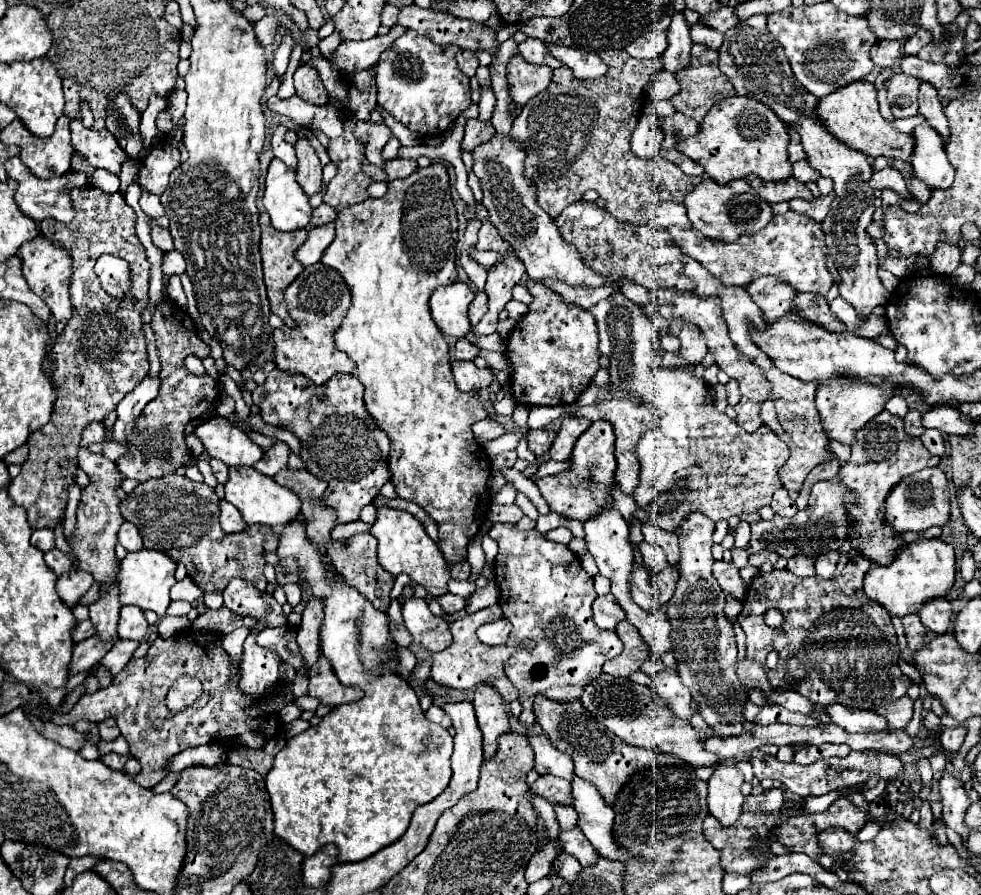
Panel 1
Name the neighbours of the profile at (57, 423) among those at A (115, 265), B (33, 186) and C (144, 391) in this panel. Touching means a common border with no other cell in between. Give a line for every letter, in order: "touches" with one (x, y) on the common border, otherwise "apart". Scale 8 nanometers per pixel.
A: touches (99, 280)
B: touches (62, 221)
C: touches (130, 391)

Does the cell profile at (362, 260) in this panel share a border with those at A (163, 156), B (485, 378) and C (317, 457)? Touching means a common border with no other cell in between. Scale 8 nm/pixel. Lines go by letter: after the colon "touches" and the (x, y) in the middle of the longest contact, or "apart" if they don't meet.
A: apart
B: touches (455, 381)
C: touches (377, 424)

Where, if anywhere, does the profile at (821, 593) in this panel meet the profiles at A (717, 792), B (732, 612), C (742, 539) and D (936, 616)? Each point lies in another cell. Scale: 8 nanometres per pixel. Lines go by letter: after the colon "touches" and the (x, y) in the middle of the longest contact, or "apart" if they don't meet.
A: apart
B: touches (741, 610)
C: apart
D: apart

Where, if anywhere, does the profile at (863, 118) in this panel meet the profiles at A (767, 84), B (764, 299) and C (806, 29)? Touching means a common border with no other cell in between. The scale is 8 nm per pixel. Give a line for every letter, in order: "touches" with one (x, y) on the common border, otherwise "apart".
A: touches (837, 137)
B: apart
C: touches (841, 87)

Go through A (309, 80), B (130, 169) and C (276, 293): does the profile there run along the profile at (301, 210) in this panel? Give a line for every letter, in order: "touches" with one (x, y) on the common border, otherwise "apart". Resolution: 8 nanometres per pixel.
A: apart
B: apart
C: touches (280, 229)

